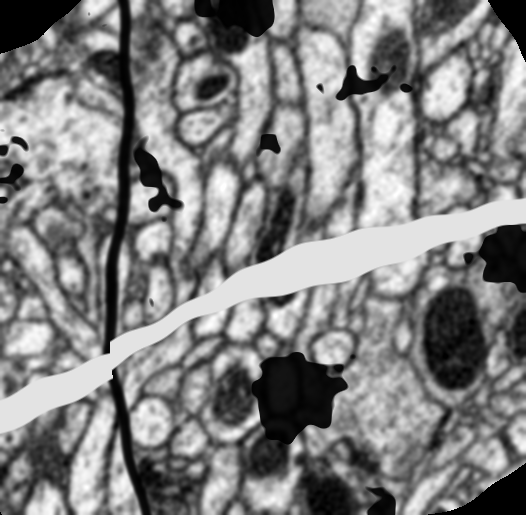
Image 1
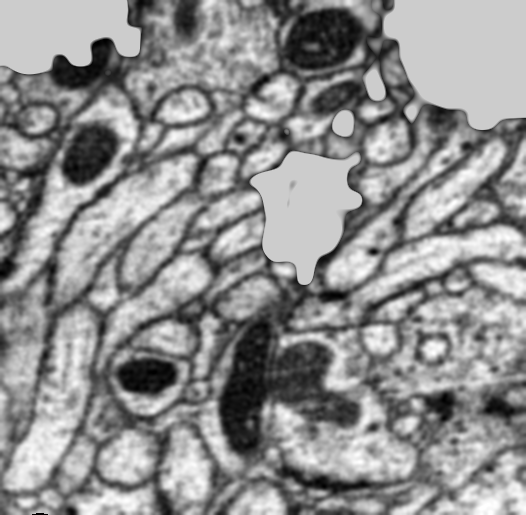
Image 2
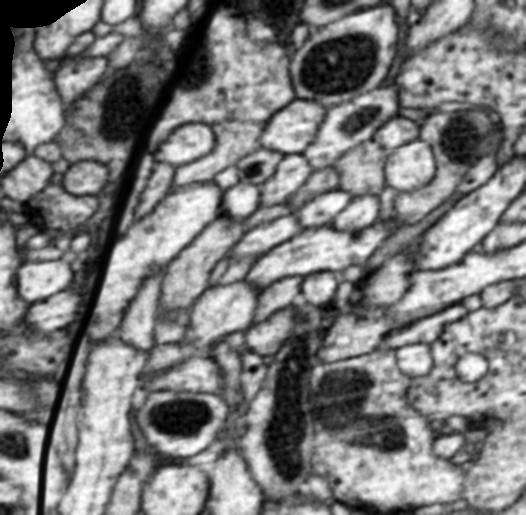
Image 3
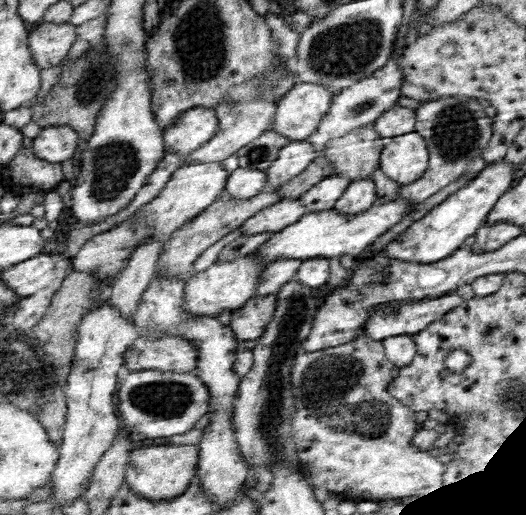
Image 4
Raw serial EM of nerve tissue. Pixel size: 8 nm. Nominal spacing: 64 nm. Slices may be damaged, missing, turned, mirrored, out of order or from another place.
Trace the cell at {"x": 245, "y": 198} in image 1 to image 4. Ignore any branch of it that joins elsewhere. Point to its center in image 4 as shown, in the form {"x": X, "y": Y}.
{"x": 289, "y": 212}

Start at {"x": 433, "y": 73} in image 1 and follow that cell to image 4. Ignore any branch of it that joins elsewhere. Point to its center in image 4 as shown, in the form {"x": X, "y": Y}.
{"x": 9, "y": 244}

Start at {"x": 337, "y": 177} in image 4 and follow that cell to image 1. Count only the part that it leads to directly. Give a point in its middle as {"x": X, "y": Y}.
{"x": 209, "y": 322}

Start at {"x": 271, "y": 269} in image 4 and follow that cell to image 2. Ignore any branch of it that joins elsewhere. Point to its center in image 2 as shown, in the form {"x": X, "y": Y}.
{"x": 259, "y": 261}

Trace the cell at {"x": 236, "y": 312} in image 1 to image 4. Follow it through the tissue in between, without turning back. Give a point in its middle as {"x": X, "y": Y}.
{"x": 295, "y": 160}

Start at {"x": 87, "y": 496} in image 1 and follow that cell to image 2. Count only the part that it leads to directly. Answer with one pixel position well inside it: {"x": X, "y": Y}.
{"x": 437, "y": 204}

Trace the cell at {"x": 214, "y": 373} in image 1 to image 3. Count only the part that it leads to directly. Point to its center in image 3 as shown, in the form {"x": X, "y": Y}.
{"x": 350, "y": 123}

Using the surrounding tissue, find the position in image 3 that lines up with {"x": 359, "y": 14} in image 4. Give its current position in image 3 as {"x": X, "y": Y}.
{"x": 357, "y": 25}

